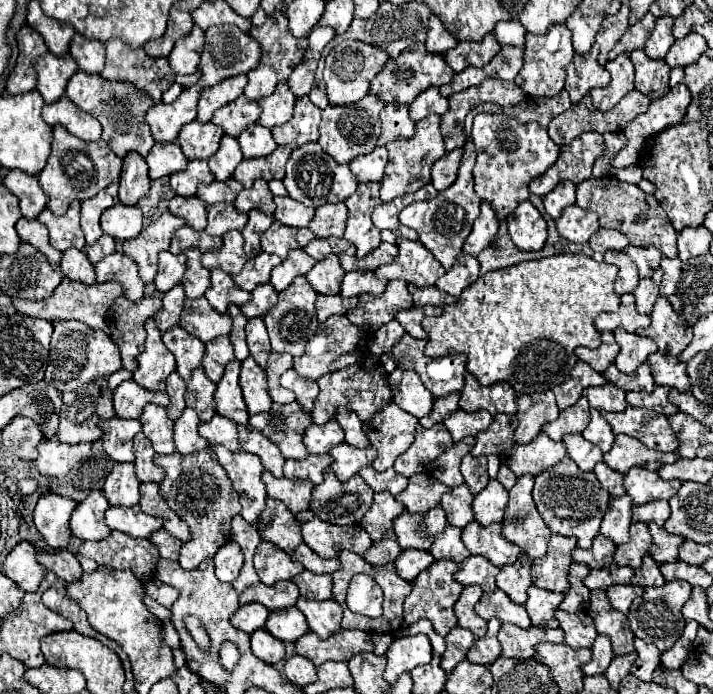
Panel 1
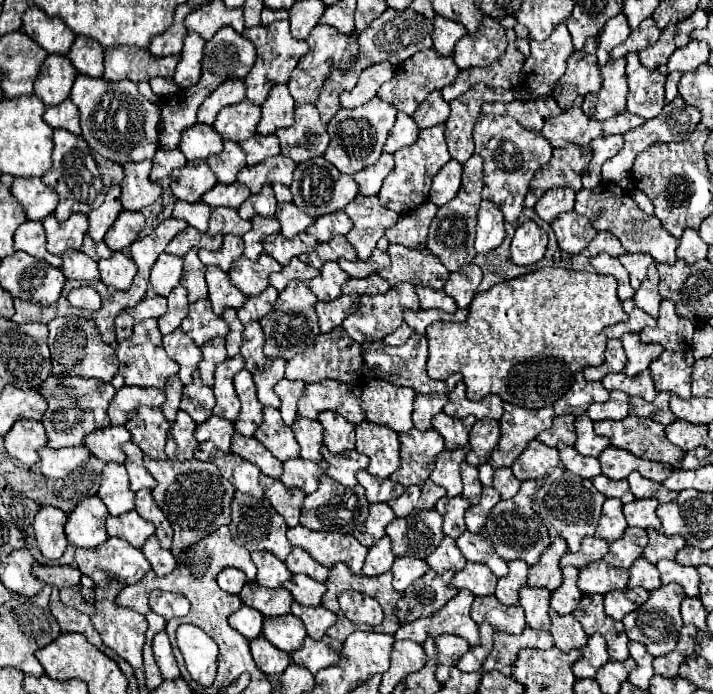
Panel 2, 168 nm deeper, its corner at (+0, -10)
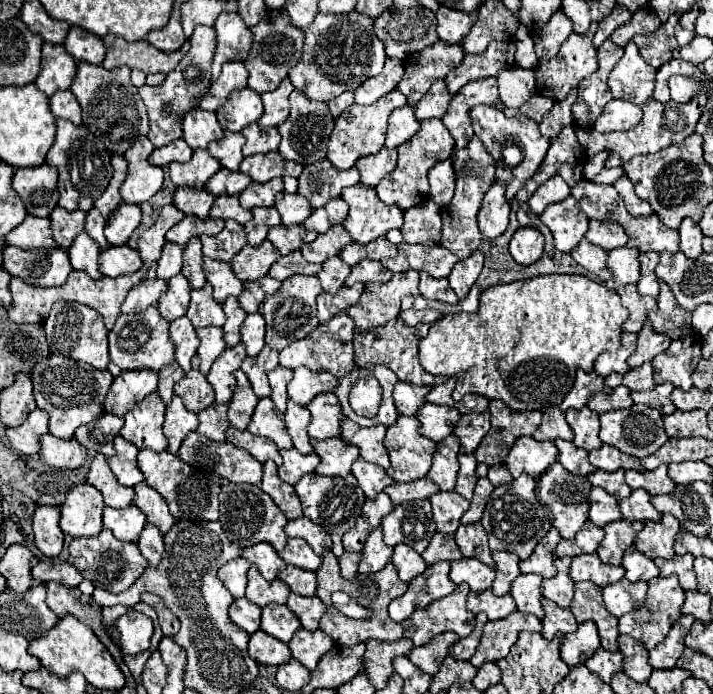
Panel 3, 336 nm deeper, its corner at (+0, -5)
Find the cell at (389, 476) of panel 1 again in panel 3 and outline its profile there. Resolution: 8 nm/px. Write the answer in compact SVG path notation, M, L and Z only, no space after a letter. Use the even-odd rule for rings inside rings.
M362 459L354 461L352 475L358 479L364 495L370 499L374 499L380 491L384 491L384 487L394 483L394 479L390 479L382 467L368 463L368 461L362 461Z

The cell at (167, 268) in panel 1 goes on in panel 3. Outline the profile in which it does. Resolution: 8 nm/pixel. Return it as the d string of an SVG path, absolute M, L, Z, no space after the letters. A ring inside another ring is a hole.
M166 243L162 249L162 257L156 265L156 275L164 281L170 281L170 277L178 275L182 269L182 247L176 243Z

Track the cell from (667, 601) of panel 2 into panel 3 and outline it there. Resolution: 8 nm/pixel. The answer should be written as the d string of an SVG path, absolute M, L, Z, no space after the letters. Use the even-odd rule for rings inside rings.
M674 575L670 577L656 577L648 581L648 599L646 599L646 607L642 607L642 611L634 611L630 615L620 617L620 625L618 631L624 635L630 635L634 639L638 639L642 645L646 645L648 649L656 647L658 643L662 643L662 639L668 635L670 627L680 619L680 609L684 603L684 589L680 587L678 579Z

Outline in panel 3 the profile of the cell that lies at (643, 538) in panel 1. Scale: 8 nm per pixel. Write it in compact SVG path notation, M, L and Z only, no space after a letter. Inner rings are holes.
M618 519L614 523L608 523L604 527L604 539L602 545L598 545L596 553L602 559L602 563L610 563L610 565L620 565L622 563L622 555L626 551L626 547L632 547L636 533L640 533L644 527L642 521L624 521Z

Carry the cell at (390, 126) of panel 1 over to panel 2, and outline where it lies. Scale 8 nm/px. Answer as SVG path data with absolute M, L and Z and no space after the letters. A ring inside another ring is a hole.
M400 112L398 118L396 118L396 124L394 124L394 128L390 130L388 140L386 140L386 144L384 144L384 152L394 154L396 150L400 150L400 148L404 148L404 146L414 144L416 138L418 138L418 126L416 126L414 118Z

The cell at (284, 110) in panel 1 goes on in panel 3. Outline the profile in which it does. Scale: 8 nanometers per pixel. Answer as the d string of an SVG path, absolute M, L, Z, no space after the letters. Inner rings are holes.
M282 79L278 89L262 93L262 103L264 103L264 115L258 119L258 125L262 127L276 127L288 117L288 95L292 93L294 85L290 79Z

